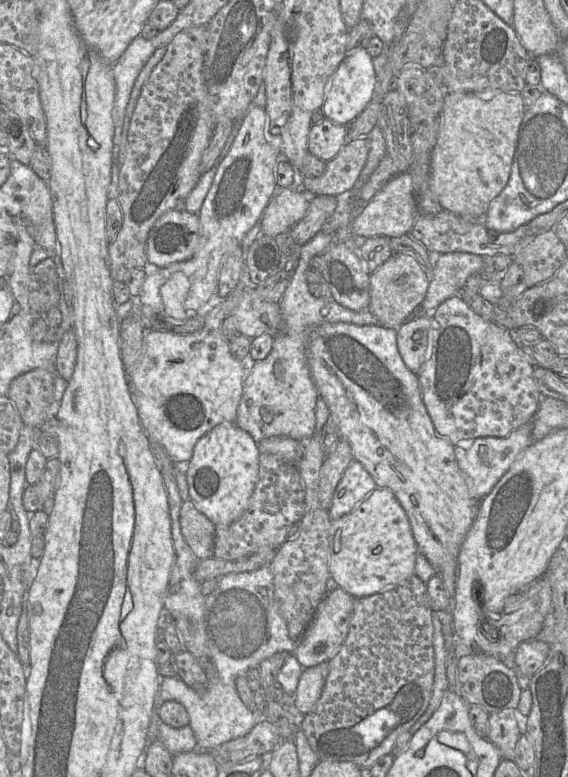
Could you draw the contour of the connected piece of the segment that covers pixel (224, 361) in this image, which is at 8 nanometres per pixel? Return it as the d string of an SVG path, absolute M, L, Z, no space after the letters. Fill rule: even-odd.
M244 269L234 291L205 316L201 330L191 334L177 334L161 330L146 330L143 356L138 367L128 376L130 391L137 407L140 423L148 438L159 443L173 462L189 461L197 441L216 425L235 423L237 408L243 392L243 380L248 371L242 361L230 352L229 342L221 333L223 320L233 313L244 291L250 288L249 273Z

